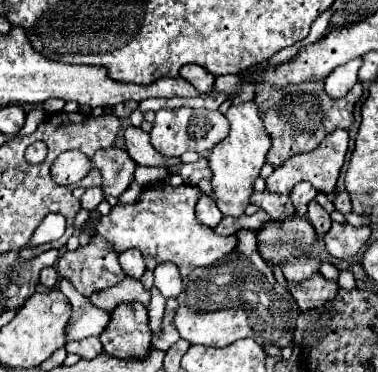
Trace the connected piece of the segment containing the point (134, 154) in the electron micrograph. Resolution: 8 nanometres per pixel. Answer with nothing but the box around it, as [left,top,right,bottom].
[124,125,182,167]

